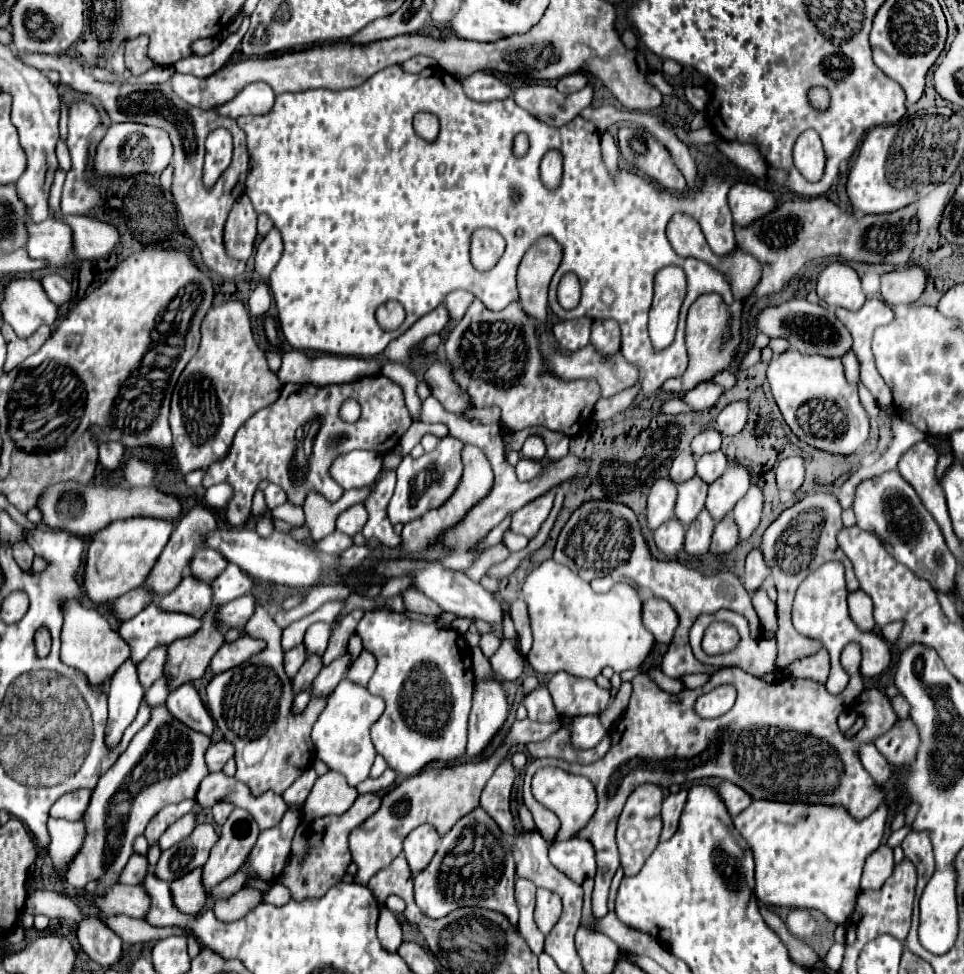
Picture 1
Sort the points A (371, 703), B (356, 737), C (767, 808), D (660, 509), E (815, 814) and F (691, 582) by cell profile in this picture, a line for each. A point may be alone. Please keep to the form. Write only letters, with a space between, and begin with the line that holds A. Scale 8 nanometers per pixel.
A B
C E
D
F

